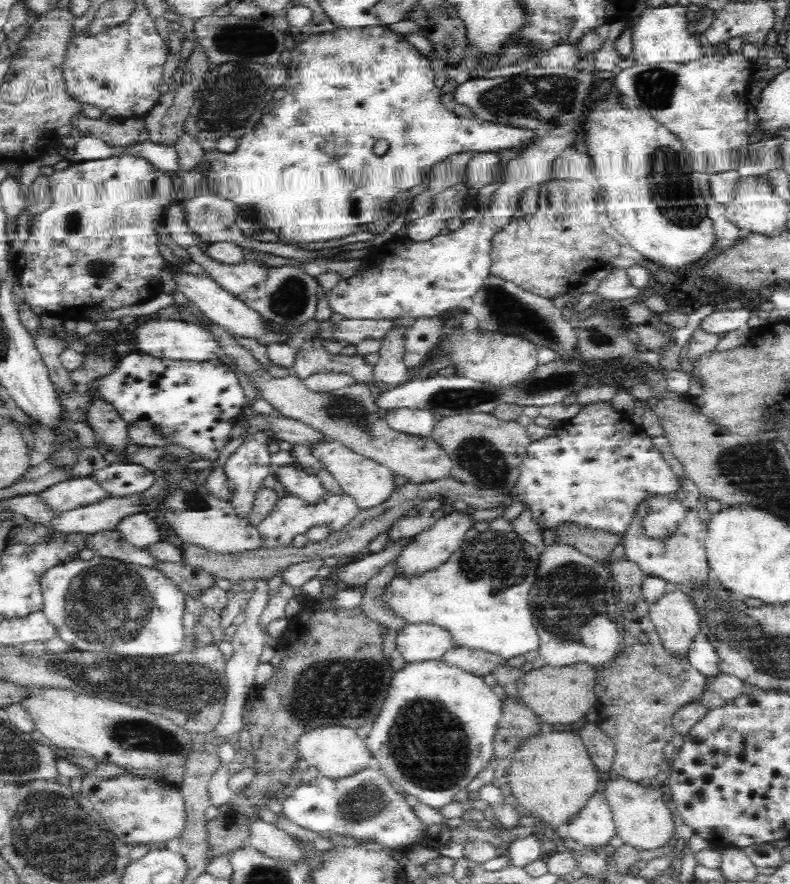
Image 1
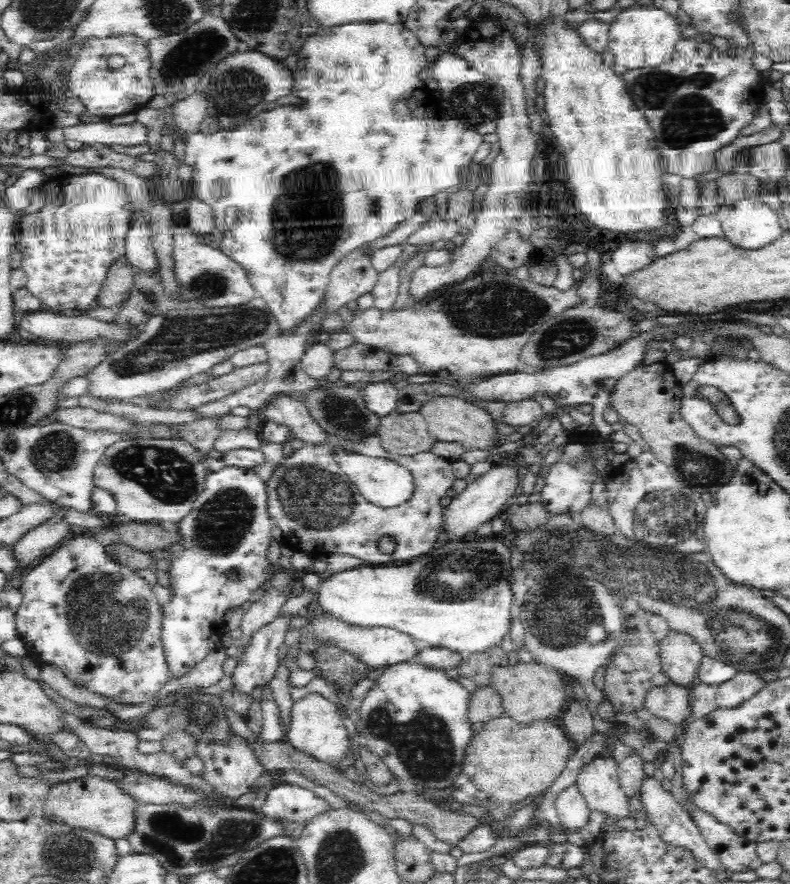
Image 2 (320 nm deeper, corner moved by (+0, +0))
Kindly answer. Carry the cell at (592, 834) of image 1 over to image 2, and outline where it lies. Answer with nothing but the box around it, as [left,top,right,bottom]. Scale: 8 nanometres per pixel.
[556,785,590,830]

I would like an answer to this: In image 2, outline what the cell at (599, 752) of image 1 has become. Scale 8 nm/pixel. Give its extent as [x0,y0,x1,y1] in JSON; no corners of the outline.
[562,698,597,748]

